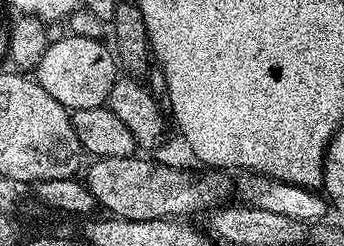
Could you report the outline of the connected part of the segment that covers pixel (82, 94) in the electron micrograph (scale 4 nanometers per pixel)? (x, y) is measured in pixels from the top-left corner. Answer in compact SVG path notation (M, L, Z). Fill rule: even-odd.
M64 35L61 41L53 40L42 55L40 65L34 70L35 80L39 81L40 86L69 111L103 106L116 82L118 61L113 50L109 46L108 50L102 42L100 39L71 35Z

